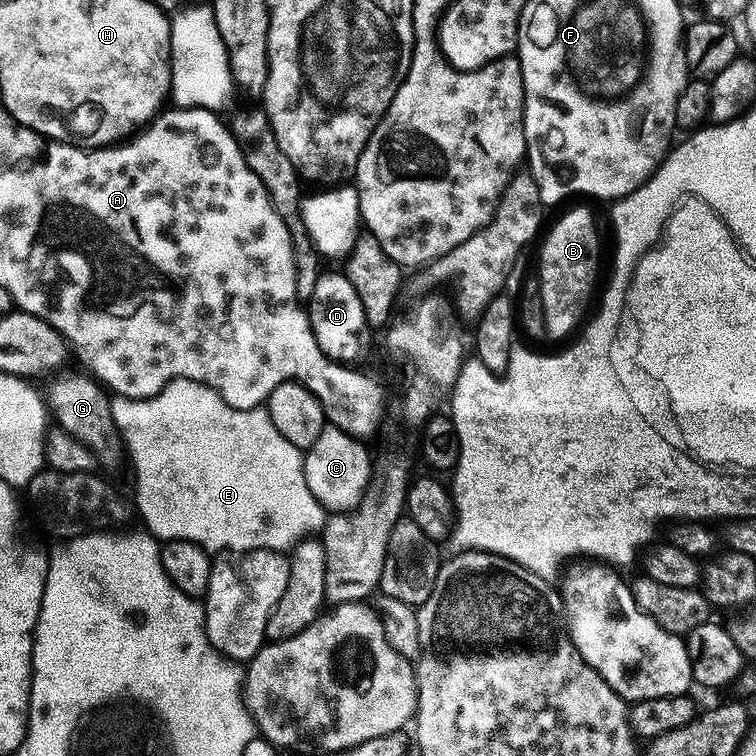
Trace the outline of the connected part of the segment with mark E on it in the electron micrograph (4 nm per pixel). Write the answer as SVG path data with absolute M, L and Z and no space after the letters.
M171 380L161 392L147 398L129 398L117 395L112 400L112 416L116 419L117 429L126 441L126 450L132 454L132 464L136 467L136 504L140 507L140 516L144 519L143 527L161 541L193 540L207 548L209 553L220 554L223 548L237 548L243 554L253 548L275 548L288 550L297 542L319 533L326 523L325 509L310 494L310 486L304 477L304 457L301 449L295 448L274 426L263 407L235 408L227 404L219 392L207 388L193 380Z

